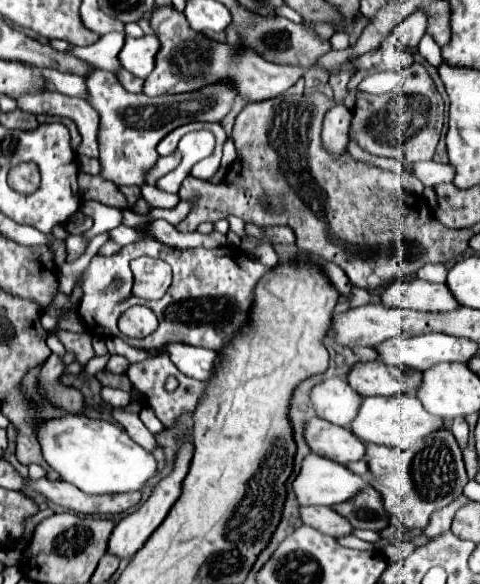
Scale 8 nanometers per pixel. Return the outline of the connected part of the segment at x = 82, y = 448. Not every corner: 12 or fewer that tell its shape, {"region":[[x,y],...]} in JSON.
{"region":[[50,420],[44,460],[86,494],[142,492],[152,452],[108,420]]}

